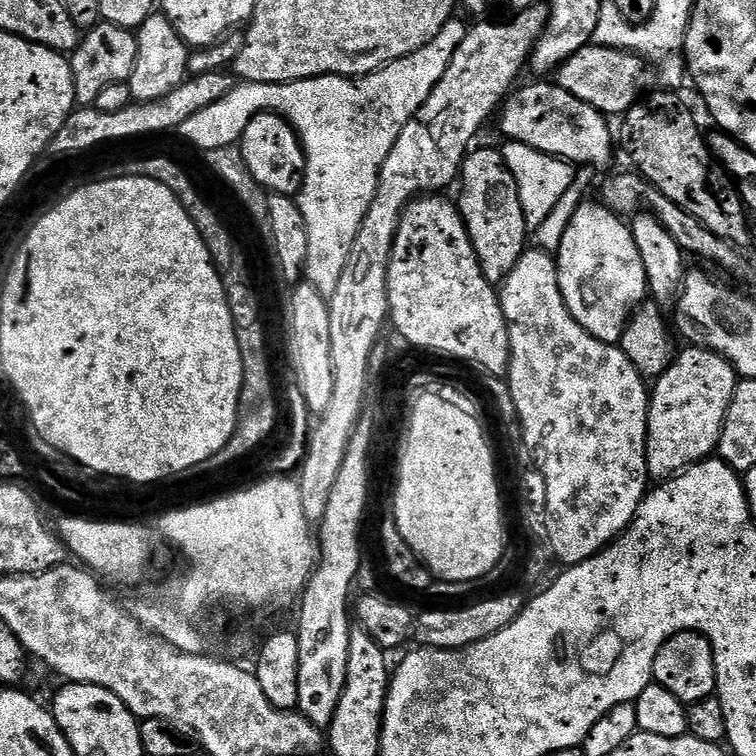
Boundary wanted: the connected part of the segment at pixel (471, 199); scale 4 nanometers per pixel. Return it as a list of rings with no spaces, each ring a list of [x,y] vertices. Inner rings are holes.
[[[480,148],[469,151],[464,158],[464,167],[462,169],[462,184],[464,180],[464,189],[460,192],[458,207],[460,216],[464,220],[464,225],[468,231],[470,242],[476,251],[478,262],[482,266],[482,274],[489,280],[493,286],[499,286],[504,283],[504,279],[514,270],[518,258],[526,250],[524,239],[529,239],[530,229],[524,220],[522,214],[522,202],[518,198],[518,186],[514,182],[514,174],[504,161],[504,153],[497,148]]]

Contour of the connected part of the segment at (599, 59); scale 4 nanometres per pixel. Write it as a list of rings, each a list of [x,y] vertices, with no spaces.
[[[591,43],[587,48],[577,50],[563,66],[556,69],[554,82],[559,88],[566,90],[566,94],[574,94],[574,98],[594,106],[594,110],[603,112],[609,118],[615,118],[615,116],[620,118],[627,114],[632,109],[632,105],[641,99],[640,83],[644,80],[644,67],[646,67],[645,61],[635,52],[618,48],[603,48],[601,45]]]

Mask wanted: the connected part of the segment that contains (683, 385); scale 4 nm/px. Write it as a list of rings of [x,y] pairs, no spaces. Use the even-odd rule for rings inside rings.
[[[685,347],[685,352],[673,359],[672,365],[655,377],[648,401],[648,437],[646,438],[646,466],[653,481],[663,482],[679,476],[691,464],[709,459],[719,449],[720,435],[738,377],[732,363],[708,348]]]

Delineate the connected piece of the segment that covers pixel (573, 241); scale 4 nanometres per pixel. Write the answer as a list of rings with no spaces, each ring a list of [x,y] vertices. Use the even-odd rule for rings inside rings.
[[[603,203],[580,204],[554,259],[560,293],[570,314],[603,344],[619,345],[624,327],[649,295],[646,266],[634,246],[631,227]]]

